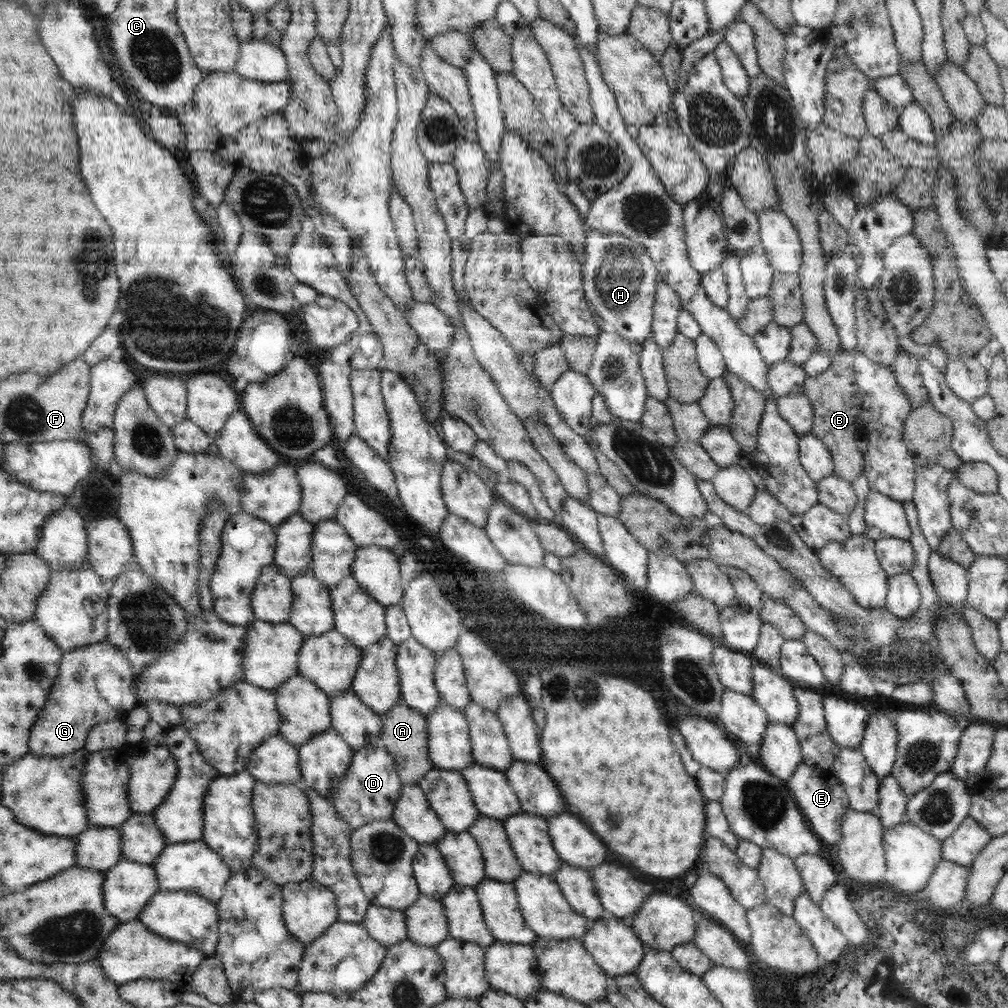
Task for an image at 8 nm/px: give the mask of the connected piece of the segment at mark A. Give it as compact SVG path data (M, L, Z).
M400 699L388 713L380 716L382 720L382 731L380 732L379 743L390 753L394 759L394 770L398 774L401 784L419 784L424 776L434 769L428 756L428 726L426 718L416 710L410 709Z

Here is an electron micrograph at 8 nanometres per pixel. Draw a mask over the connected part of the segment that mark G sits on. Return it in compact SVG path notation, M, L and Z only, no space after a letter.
M107 640L63 653L58 678L30 729L28 752L53 757L82 749L95 725L124 717L138 706L135 677L130 661Z

